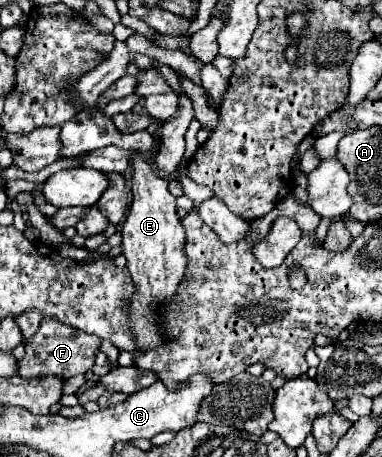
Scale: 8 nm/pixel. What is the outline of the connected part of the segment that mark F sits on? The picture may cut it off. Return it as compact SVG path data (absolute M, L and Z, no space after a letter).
M44 316L38 334L26 342L26 356L18 360L18 376L36 378L42 374L58 374L62 378L72 378L76 374L86 374L94 366L96 352L100 350L101 338L72 328L60 321Z

